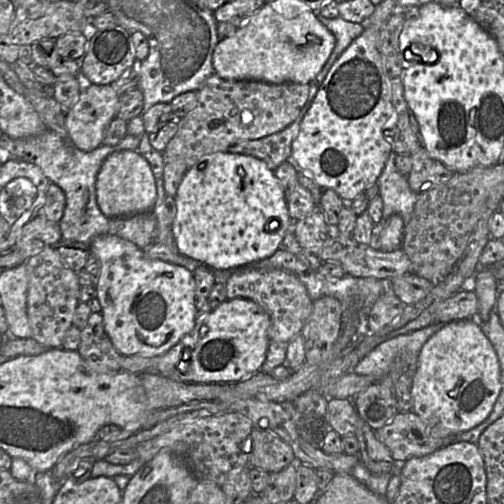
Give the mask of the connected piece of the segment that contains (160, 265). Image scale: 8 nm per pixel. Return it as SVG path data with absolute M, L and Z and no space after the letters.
M99 235L90 243L90 252L100 260L101 270L96 281L97 298L101 304L104 329L113 346L125 356L152 357L164 354L196 325L195 279L184 266L151 259L134 243L116 235Z

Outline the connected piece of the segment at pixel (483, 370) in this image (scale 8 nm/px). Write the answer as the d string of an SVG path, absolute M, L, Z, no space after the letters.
M476 319L445 323L423 345L412 382L412 411L430 426L440 426L451 434L466 432L481 424L492 412L501 391L501 370L496 351Z

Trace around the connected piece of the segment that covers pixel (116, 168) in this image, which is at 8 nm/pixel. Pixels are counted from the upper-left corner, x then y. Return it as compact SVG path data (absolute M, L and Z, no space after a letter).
M119 150L106 157L96 179L96 199L108 218L152 212L156 182L148 161L136 150Z

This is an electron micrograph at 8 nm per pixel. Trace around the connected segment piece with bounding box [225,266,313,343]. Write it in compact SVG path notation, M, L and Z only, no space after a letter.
M251 266L231 268L226 280L226 298L245 298L256 302L269 315L269 341L290 342L298 333L310 315L313 300L304 284L293 273L279 269L261 269Z

